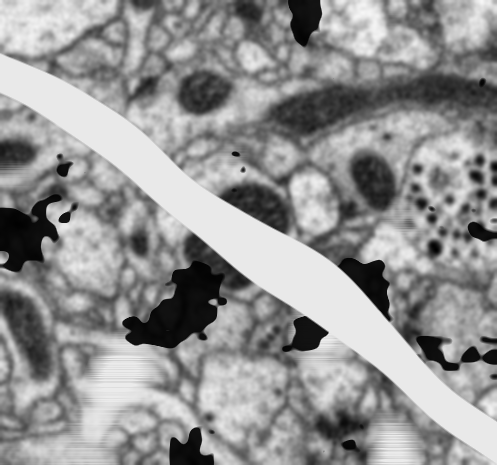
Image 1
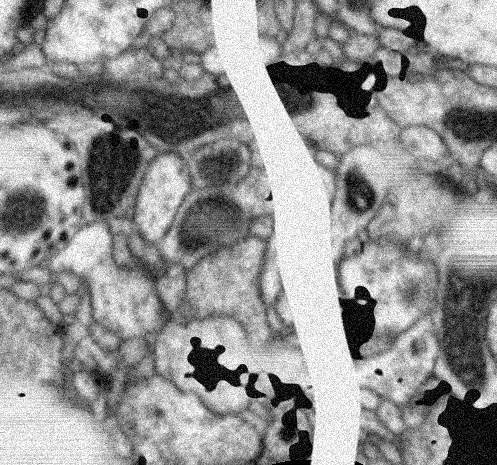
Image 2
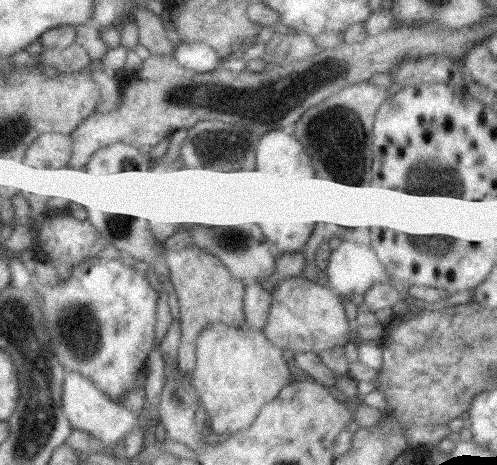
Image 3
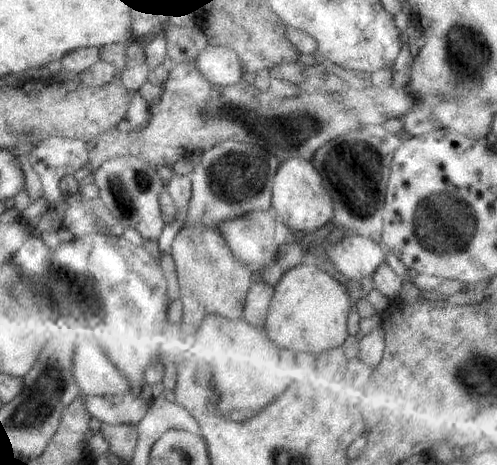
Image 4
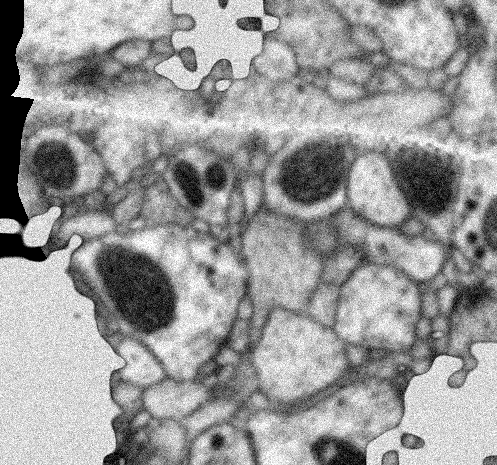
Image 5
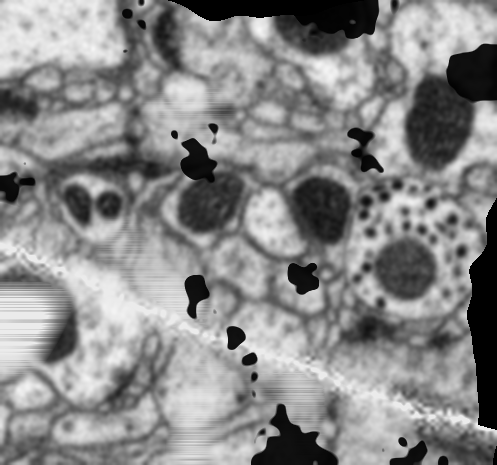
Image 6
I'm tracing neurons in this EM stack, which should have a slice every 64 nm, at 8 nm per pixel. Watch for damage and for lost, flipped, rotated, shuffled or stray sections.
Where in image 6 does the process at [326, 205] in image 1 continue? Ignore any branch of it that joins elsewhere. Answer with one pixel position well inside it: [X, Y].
[268, 220]

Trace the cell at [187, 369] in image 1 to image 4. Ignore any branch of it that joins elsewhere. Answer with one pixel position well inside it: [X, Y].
[211, 282]

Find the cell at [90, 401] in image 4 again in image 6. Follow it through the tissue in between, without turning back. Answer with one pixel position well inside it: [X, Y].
[75, 429]

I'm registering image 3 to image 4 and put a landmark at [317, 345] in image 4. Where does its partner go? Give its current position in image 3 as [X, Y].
[318, 349]

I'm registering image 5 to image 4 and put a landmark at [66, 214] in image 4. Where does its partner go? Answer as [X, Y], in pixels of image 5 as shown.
[137, 207]

